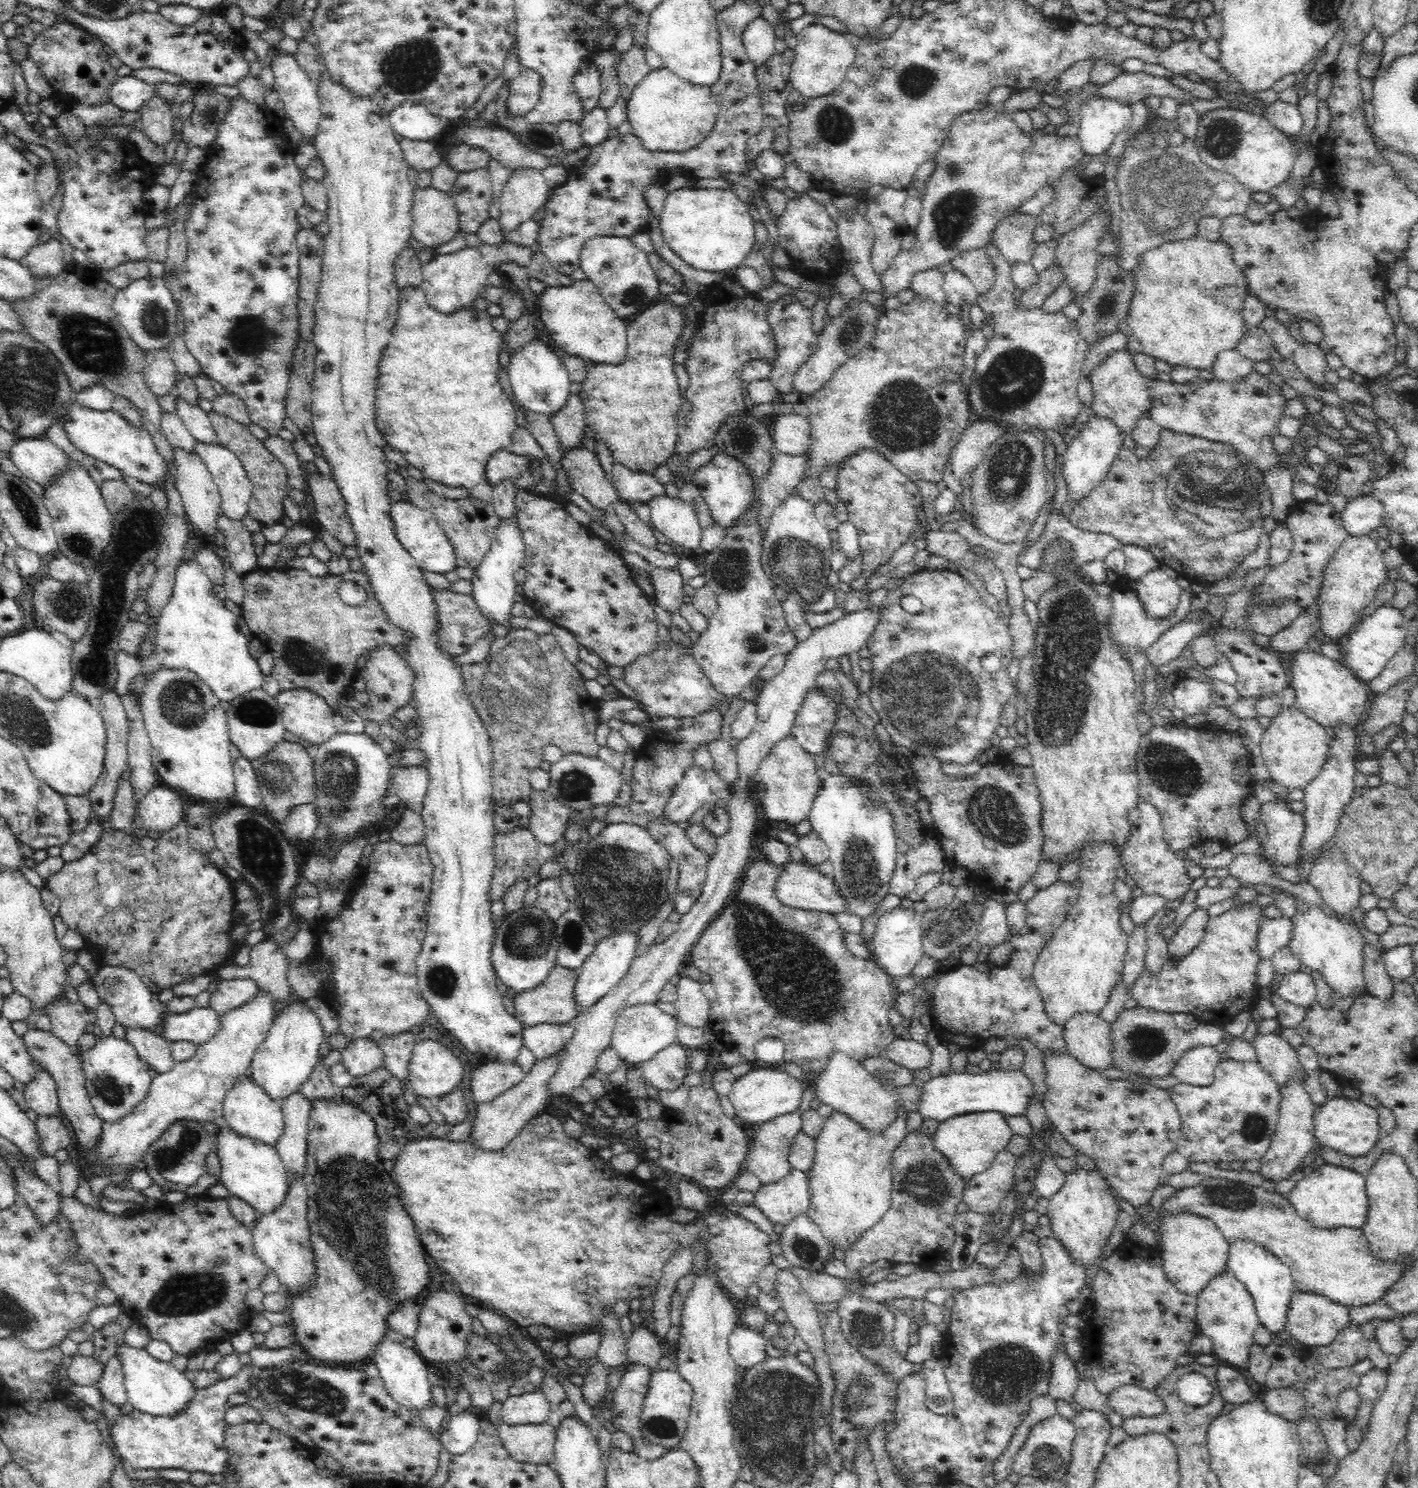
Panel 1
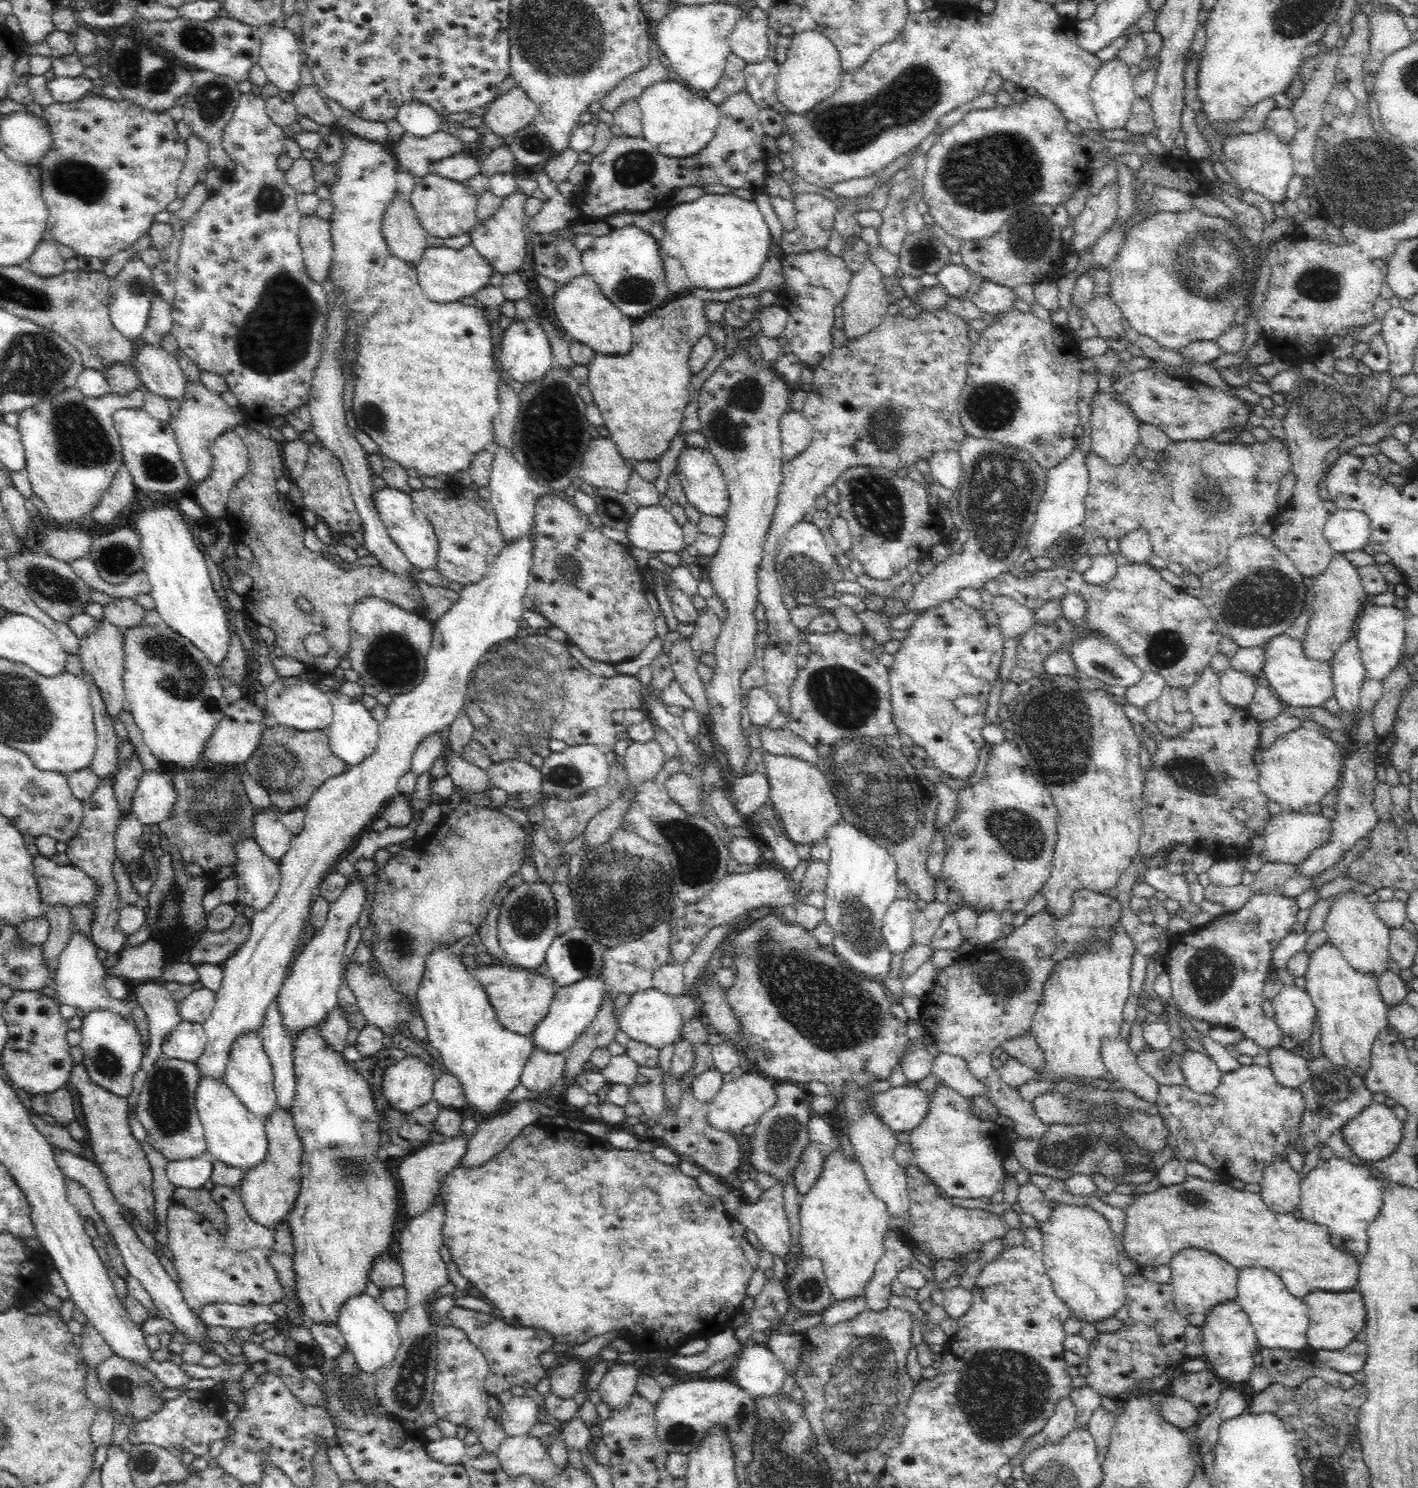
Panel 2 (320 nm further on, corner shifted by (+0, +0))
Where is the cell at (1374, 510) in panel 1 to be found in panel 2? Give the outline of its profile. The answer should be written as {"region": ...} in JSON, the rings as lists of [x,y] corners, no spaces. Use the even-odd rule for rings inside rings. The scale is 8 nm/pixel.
{"region":[[[1337,508],[1329,514],[1323,534],[1335,553],[1363,550],[1372,537],[1372,519],[1364,511]]]}

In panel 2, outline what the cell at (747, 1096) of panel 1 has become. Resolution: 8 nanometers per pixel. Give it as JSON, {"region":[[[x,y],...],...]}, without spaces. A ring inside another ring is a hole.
{"region":[[[744,1073],[739,1078],[724,1083],[720,1092],[707,1103],[708,1122],[721,1131],[730,1131],[733,1134],[741,1132],[744,1126],[758,1122],[758,1119],[776,1104],[778,1093],[775,1084],[775,1080],[755,1073]]]}

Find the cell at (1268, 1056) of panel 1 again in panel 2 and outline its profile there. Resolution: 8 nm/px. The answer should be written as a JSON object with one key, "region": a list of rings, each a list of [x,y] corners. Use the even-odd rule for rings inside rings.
{"region":[[[1274,1047],[1268,1052],[1269,1069],[1282,1086],[1286,1088],[1299,1088],[1311,1072],[1308,1070],[1306,1059],[1298,1054],[1293,1054],[1285,1048]]]}

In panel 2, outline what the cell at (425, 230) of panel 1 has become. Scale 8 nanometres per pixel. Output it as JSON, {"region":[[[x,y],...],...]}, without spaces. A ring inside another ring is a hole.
{"region":[[[434,172],[423,177],[415,177],[415,185],[409,202],[426,234],[442,238],[442,240],[470,233],[477,224],[476,197],[466,190],[464,183],[444,178]]]}

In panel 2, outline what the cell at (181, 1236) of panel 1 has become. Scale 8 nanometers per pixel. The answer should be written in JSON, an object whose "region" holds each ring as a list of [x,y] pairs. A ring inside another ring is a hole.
{"region":[[[215,1186],[209,1191],[210,1198],[224,1213],[223,1228],[215,1228],[208,1217],[174,1200],[167,1212],[166,1246],[174,1254],[172,1266],[178,1274],[177,1287],[190,1312],[200,1317],[204,1306],[216,1303],[242,1306],[282,1303],[284,1287],[268,1259],[273,1254],[273,1231],[250,1220],[240,1188]]]}

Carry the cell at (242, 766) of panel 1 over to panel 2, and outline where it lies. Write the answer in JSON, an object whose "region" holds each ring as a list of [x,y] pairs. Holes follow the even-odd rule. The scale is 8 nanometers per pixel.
{"region":[[[254,806],[252,824],[254,838],[262,851],[270,857],[274,857],[280,864],[281,856],[289,849],[293,835],[290,835],[286,826],[278,818],[278,808],[259,808]]]}

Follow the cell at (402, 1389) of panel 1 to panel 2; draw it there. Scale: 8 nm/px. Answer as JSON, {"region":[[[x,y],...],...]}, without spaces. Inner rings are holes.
{"region":[[[366,1292],[362,1296],[351,1298],[343,1308],[340,1308],[336,1326],[360,1369],[374,1375],[379,1371],[392,1368],[400,1348],[398,1323],[394,1320],[393,1313],[384,1310],[380,1300],[375,1300]]]}

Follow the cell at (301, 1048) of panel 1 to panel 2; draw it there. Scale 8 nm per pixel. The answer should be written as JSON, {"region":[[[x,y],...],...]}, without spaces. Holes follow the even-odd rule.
{"region":[[[359,875],[350,878],[351,884],[344,893],[331,904],[327,922],[320,933],[316,933],[296,957],[289,969],[278,996],[275,998],[282,1029],[292,1041],[303,1033],[318,1029],[337,1006],[337,994],[341,983],[341,960],[348,940],[348,933],[357,924],[367,898],[365,882]]]}

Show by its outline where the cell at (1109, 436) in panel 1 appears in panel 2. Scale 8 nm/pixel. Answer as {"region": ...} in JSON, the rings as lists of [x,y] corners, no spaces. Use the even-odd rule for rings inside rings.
{"region":[[[1074,448],[1060,464],[1046,470],[1047,486],[1037,506],[1034,526],[1026,546],[1033,559],[1044,556],[1044,550],[1052,546],[1062,534],[1084,522],[1086,514],[1084,500],[1088,496],[1091,482],[1087,461],[1091,453],[1091,450]]]}

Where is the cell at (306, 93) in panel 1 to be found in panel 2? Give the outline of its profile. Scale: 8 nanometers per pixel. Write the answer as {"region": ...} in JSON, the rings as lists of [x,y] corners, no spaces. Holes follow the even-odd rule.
{"region":[[[271,27],[261,38],[259,65],[268,82],[273,82],[281,92],[294,94],[300,88],[300,74],[304,65],[303,46],[294,33],[285,27]]]}

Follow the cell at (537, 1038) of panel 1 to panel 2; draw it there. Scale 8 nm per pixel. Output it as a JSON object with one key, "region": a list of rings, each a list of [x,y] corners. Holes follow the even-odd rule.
{"region":[[[536,1045],[530,1058],[525,1062],[521,1074],[521,1084],[542,1096],[542,1092],[552,1090],[563,1077],[568,1050],[552,1053]]]}

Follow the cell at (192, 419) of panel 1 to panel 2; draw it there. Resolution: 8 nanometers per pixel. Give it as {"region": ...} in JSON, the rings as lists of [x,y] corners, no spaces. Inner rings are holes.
{"region":[[[138,344],[134,370],[149,392],[184,402],[187,378],[176,358],[161,346]]]}

